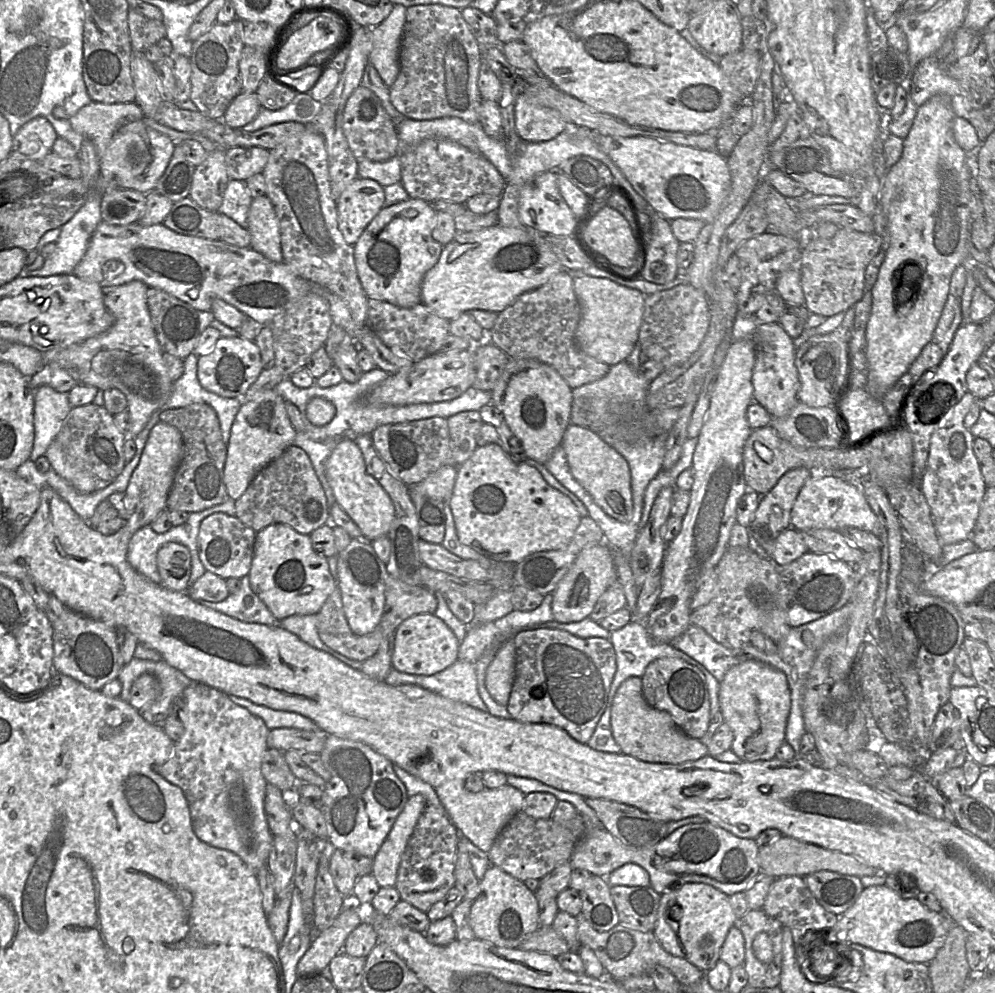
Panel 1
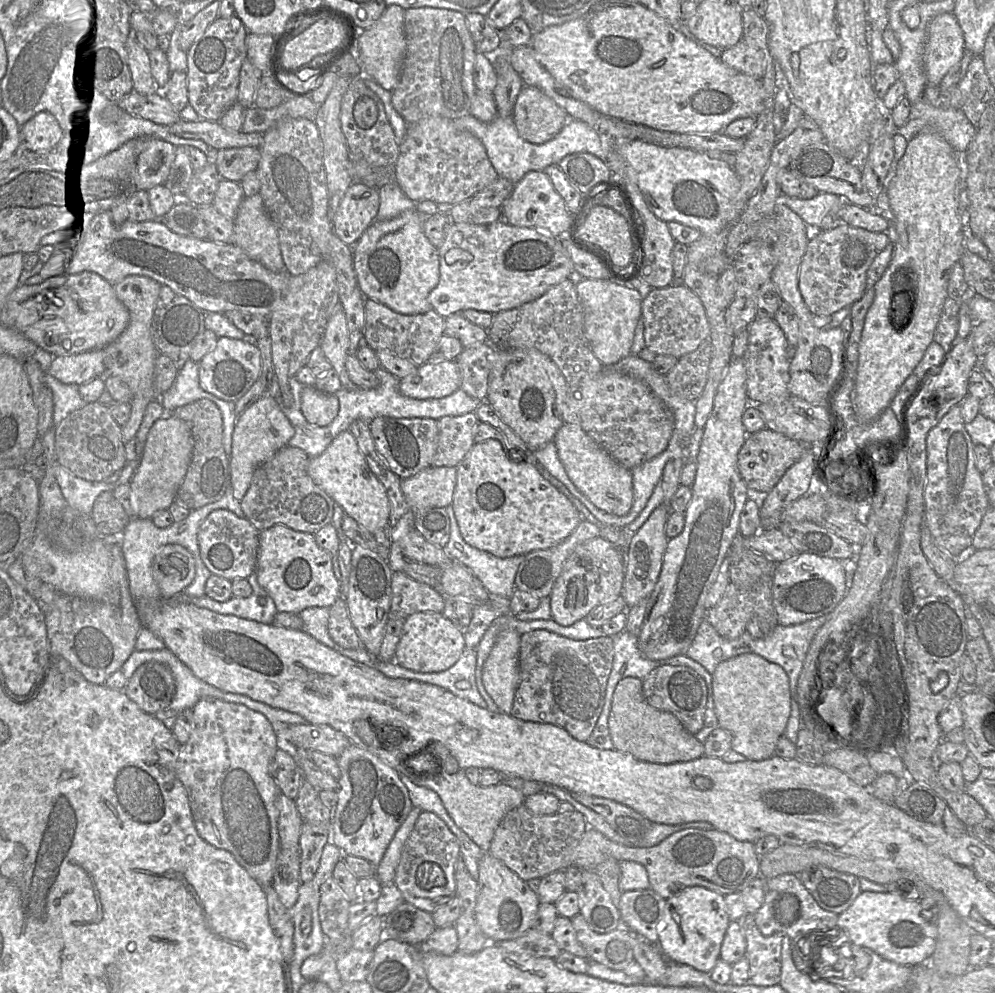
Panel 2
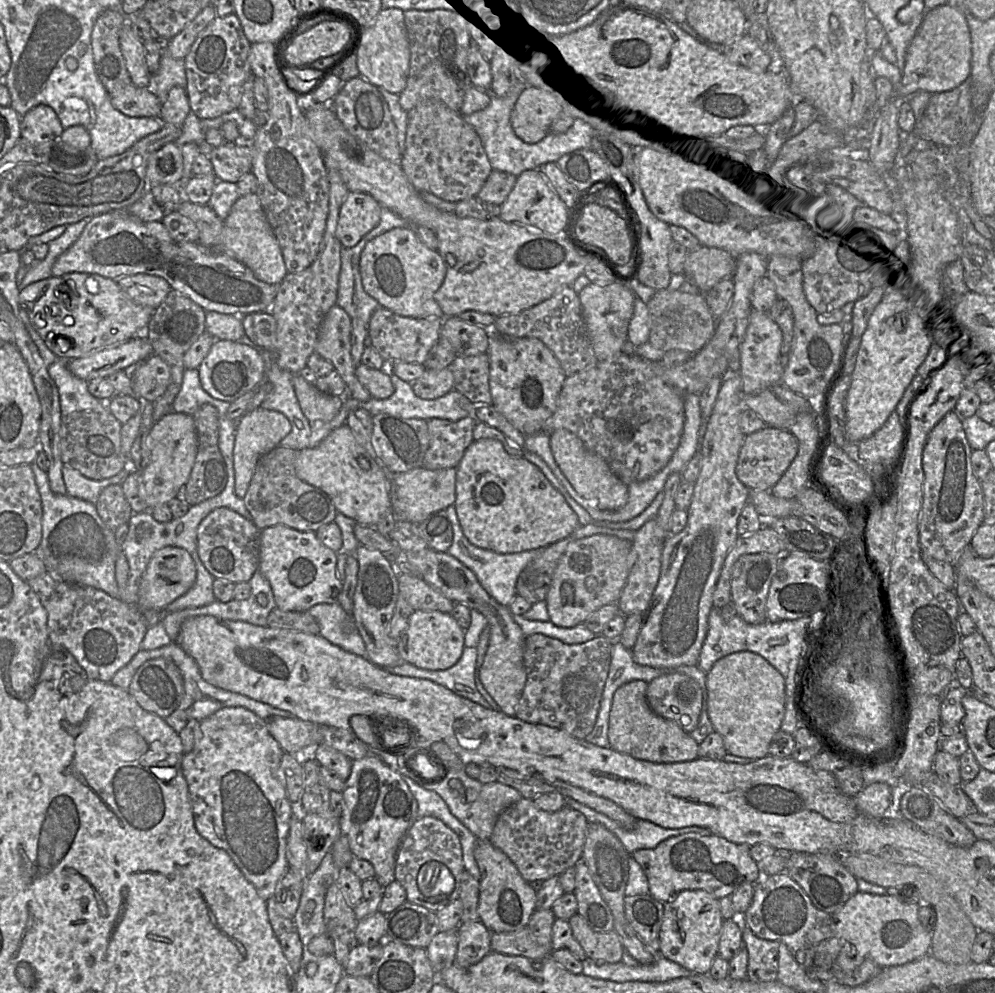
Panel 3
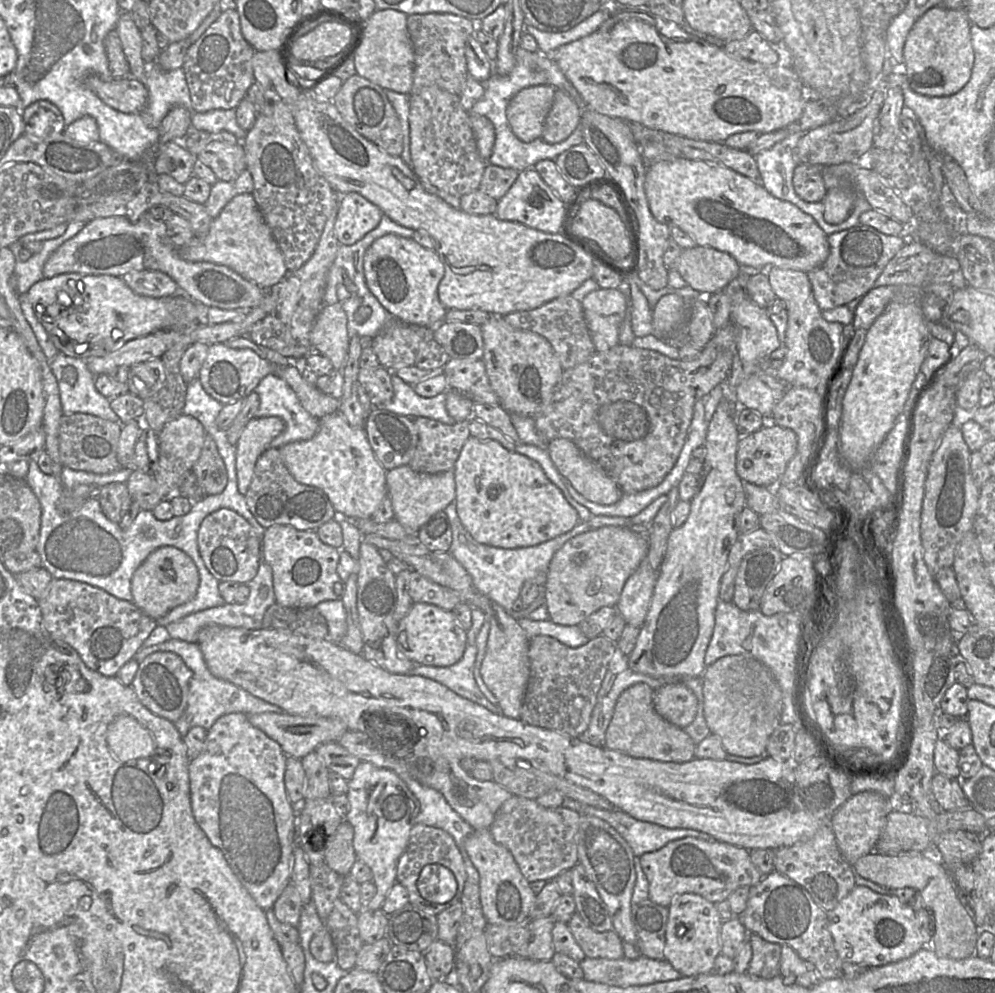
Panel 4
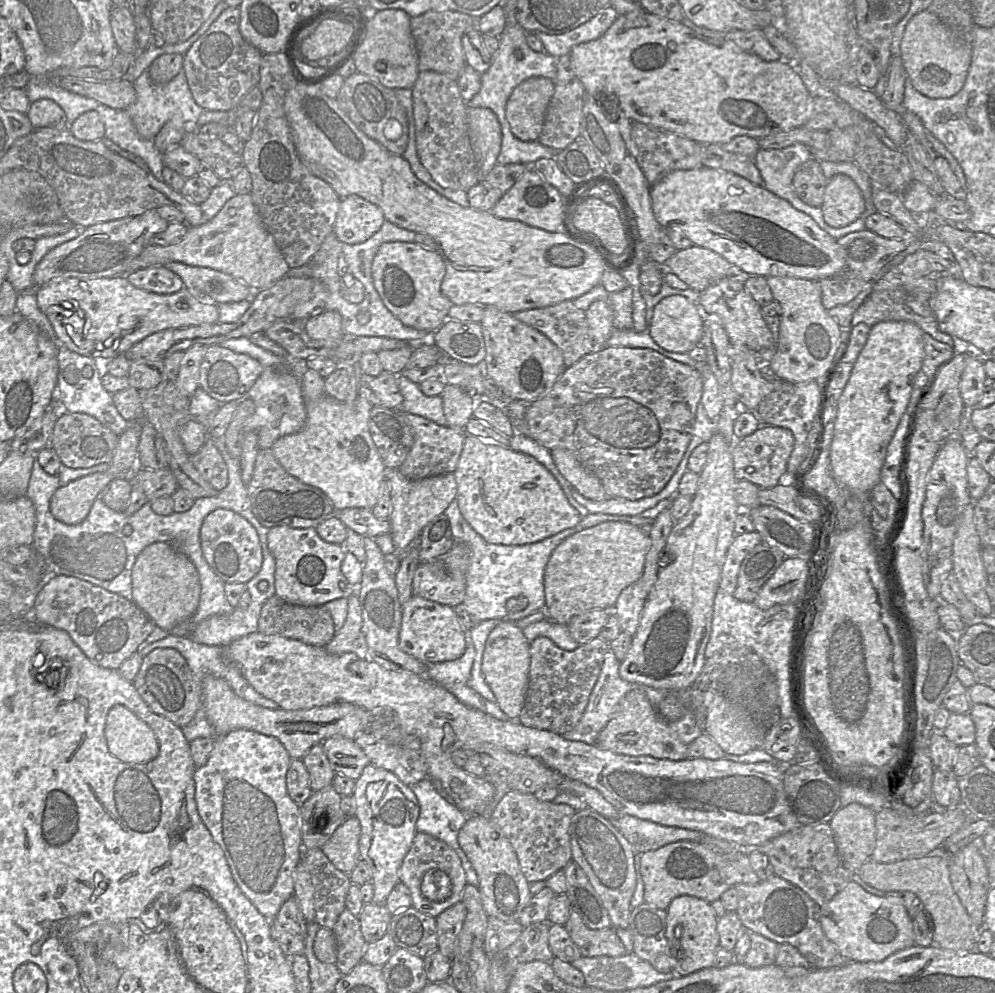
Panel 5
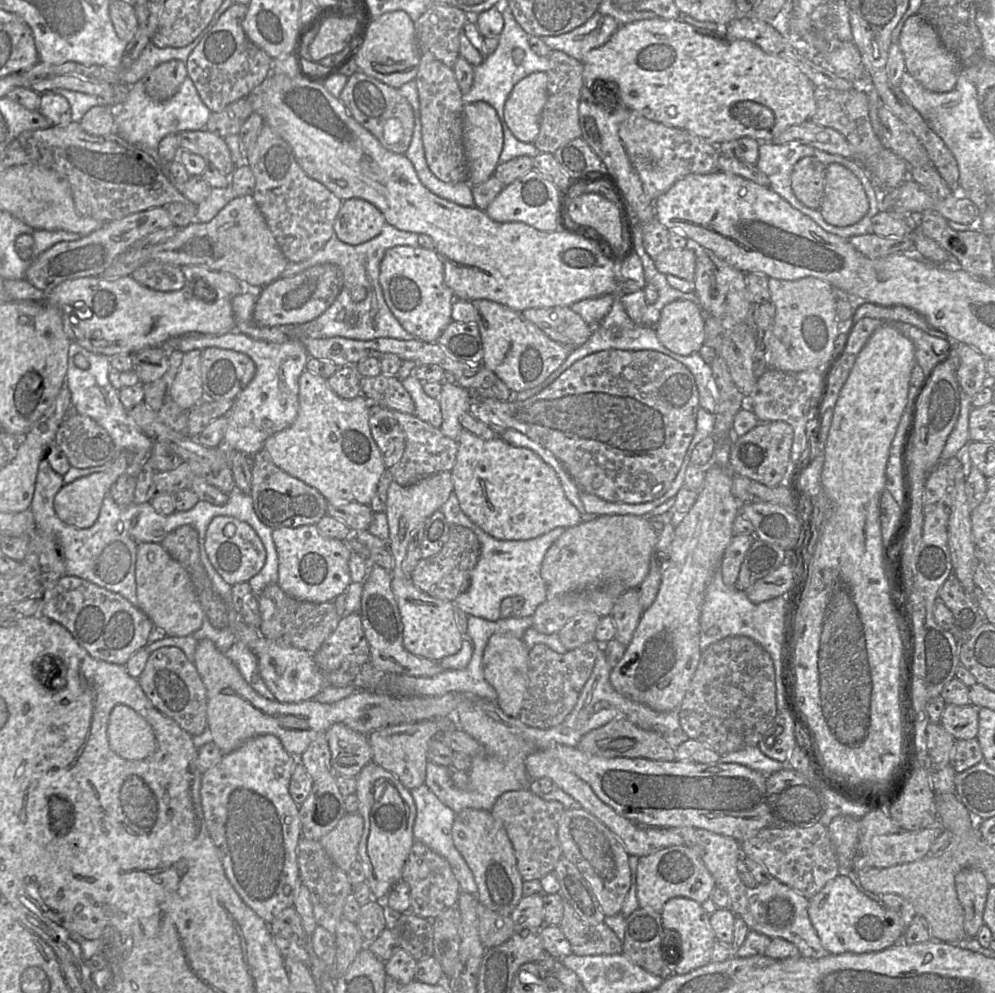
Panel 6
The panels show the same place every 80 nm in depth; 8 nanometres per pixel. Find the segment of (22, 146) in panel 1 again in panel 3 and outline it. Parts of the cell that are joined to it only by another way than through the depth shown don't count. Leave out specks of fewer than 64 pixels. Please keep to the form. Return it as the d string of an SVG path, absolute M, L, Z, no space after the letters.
M40 104L29 110L20 123L21 137L33 144L41 144L60 138L64 128L56 112L48 105Z

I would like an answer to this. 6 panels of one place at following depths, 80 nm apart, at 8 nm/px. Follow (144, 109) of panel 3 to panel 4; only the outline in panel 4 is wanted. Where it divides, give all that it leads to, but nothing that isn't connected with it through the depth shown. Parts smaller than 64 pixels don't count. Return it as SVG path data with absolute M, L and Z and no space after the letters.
M88 76L84 85L105 104L123 113L139 114L148 101L146 86L132 76L111 81L103 81L98 76Z

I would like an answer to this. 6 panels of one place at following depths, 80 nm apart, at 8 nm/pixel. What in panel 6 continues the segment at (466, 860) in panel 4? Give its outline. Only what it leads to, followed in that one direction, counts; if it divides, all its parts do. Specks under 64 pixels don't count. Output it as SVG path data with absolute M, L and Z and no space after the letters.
M426 784L410 791L417 809L413 827L415 841L423 843L449 863L453 874L459 882L461 891L476 895L477 885L473 873L453 842L452 826L456 813L451 808L444 805Z

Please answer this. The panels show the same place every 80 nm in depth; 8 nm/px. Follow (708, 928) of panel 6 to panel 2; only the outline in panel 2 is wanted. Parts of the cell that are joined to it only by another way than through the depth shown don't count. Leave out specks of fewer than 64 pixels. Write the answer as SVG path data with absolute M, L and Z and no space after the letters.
M702 886L685 887L667 899L657 947L668 960L710 973L719 959L720 948L730 923L724 896Z

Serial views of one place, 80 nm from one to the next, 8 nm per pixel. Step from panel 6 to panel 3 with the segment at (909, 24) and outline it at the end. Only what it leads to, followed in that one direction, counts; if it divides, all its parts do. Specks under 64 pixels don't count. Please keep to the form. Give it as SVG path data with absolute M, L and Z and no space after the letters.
M940 5L930 10L911 40L902 78L894 86L894 96L906 98L916 92L939 93L955 89L971 74L971 39L961 11L954 5Z

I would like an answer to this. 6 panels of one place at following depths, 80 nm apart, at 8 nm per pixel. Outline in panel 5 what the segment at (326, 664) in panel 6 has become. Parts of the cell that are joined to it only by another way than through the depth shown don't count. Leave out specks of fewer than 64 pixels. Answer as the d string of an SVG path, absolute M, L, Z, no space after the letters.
M357 591L348 596L347 600L345 622L324 647L330 654L353 652L359 659L367 659L367 643L362 633L362 614Z

